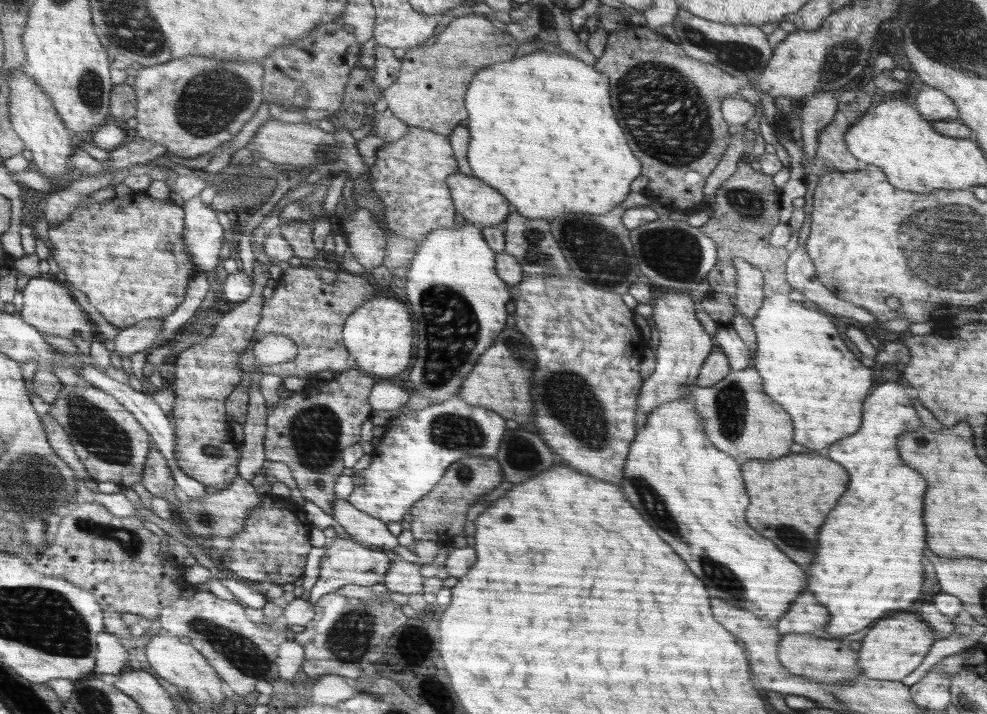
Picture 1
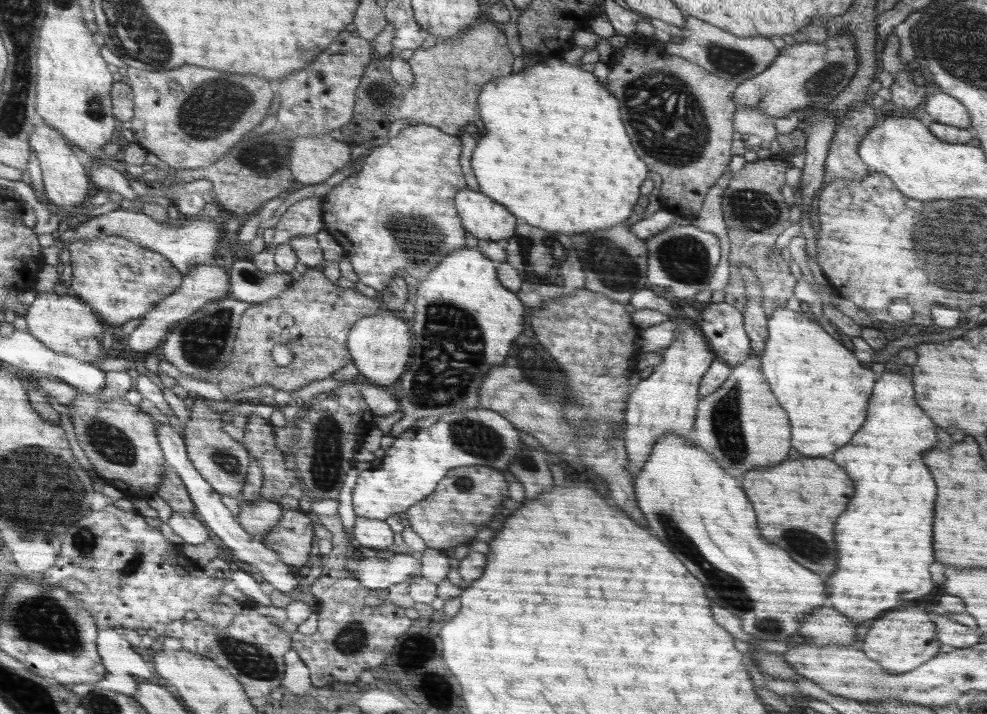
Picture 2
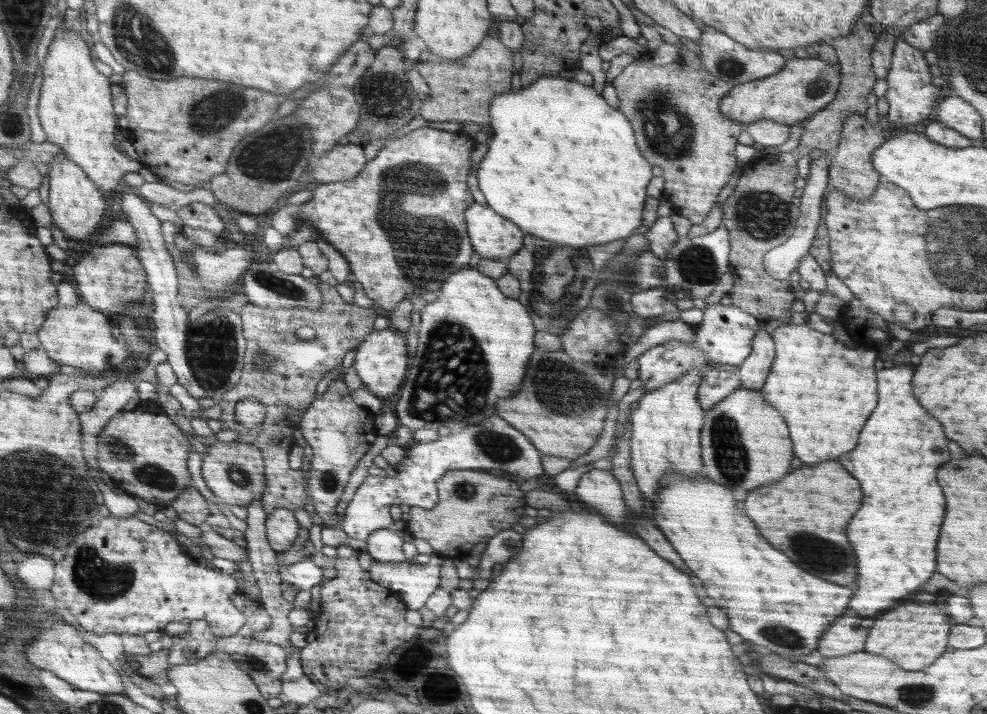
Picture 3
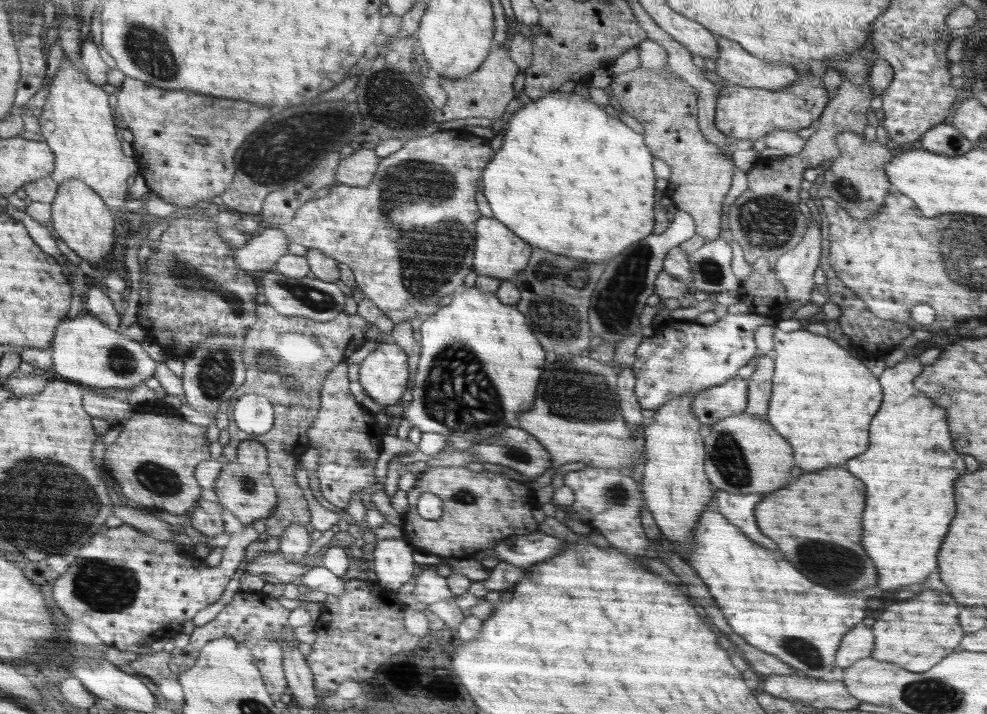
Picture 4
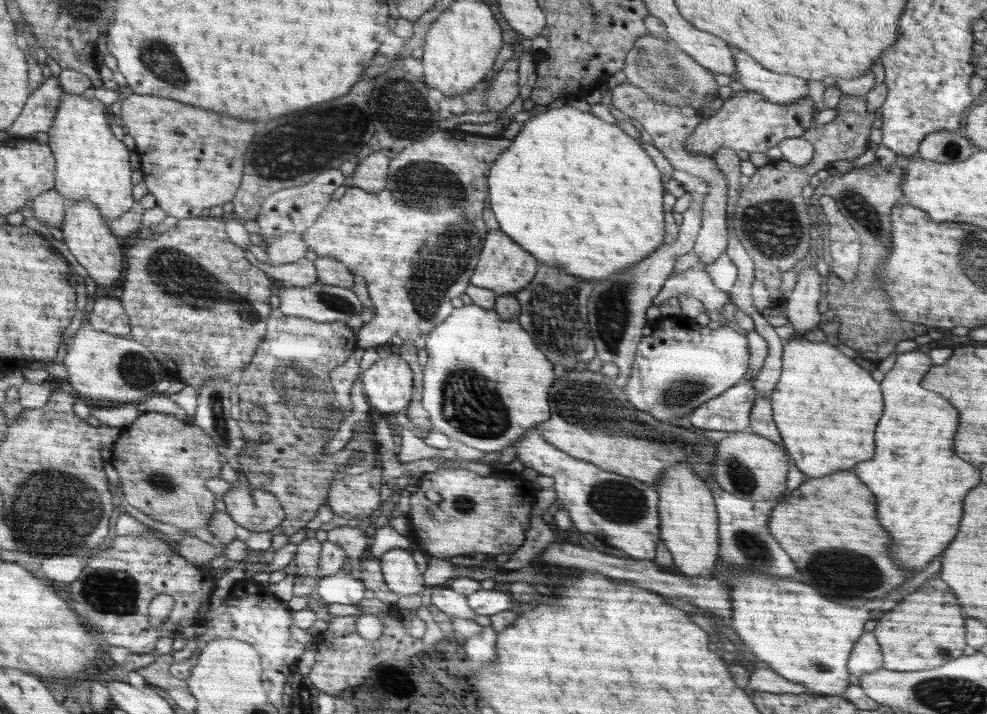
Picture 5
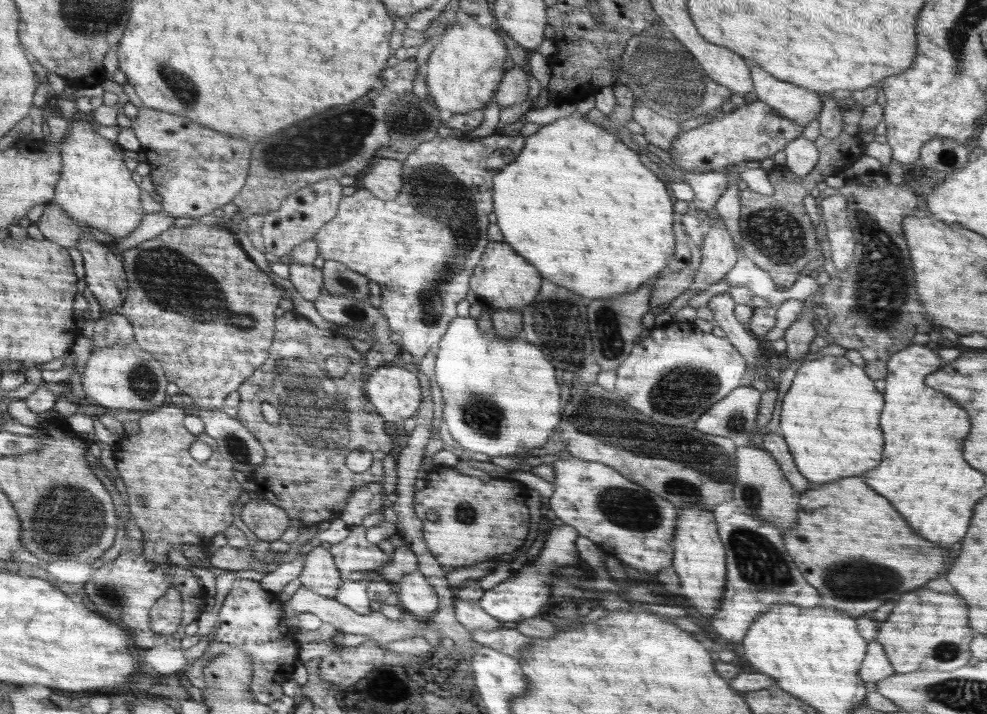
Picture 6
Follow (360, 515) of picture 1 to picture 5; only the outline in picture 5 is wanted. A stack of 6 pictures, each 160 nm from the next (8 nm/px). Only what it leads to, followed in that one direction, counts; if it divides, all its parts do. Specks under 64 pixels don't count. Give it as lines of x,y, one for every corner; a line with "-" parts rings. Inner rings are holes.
392,548
379,556
386,586
395,596
412,596
424,590
422,574
416,568
412,554
402,548

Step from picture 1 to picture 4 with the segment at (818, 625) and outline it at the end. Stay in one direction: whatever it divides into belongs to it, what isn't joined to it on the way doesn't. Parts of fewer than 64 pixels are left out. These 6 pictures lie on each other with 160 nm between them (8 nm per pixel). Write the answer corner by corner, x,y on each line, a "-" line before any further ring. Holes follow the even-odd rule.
856,624
848,634
842,638
837,653
835,654
835,666
848,668
858,659
868,658
874,648
874,636
872,630
864,624

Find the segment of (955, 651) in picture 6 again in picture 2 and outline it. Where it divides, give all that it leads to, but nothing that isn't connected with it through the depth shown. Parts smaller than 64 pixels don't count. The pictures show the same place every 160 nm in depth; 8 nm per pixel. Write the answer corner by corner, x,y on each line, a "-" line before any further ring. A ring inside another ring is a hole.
920,608
892,610
872,624
872,628
868,630
868,634
862,642
862,650
864,650
864,654
868,654
868,658
876,660
884,670
888,670
892,674
911,672
938,654
940,642
934,634
936,634
936,628
934,628
934,622
930,620
928,612
924,612

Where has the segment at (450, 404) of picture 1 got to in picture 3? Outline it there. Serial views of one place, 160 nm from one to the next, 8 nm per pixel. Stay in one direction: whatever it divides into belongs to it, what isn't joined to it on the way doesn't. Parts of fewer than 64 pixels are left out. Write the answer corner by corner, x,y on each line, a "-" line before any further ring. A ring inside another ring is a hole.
499,416
467,426
459,432
452,431
451,435
439,436
432,442
413,441
406,444
404,450
405,457
399,462
399,467
395,466
396,470
386,475
368,475
357,487
341,520
341,529
351,539
365,541
374,531
393,524
389,510
394,504
432,510
439,501
436,481
448,471
490,468
521,476
525,480
545,479
539,449
524,433

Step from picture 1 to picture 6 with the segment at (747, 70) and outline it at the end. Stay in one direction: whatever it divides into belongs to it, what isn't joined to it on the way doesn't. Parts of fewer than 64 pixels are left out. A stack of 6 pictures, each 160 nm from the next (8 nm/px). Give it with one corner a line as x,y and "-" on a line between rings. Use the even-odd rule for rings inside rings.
750,66
753,91
758,99
777,110
780,116
806,127
819,116
824,103
814,91
808,91
794,84
768,75
760,66

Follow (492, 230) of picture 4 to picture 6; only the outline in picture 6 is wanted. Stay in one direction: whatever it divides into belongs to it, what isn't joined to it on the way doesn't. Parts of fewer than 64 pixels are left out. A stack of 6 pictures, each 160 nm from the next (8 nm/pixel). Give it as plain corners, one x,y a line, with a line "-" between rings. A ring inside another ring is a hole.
491,241
471,278
471,291
476,292
487,306
500,310
525,310
541,291
543,277
539,269
511,247
510,244

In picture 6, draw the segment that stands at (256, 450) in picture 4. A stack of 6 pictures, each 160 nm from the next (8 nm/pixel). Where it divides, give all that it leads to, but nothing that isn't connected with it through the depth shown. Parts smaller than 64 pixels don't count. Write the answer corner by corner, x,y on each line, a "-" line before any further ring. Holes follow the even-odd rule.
261,497
252,499
242,507
241,518
258,540
269,543
278,541
290,522
283,508

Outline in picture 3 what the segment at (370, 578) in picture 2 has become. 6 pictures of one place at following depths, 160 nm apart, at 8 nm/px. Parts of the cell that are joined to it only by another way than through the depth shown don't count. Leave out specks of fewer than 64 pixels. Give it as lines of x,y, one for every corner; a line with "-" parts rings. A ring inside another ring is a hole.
432,554
428,564
418,564
415,560
404,560
390,565
390,562
372,561
370,577
376,583
400,591
405,595
406,604
412,610
426,605
433,592
439,588
439,572
442,555

